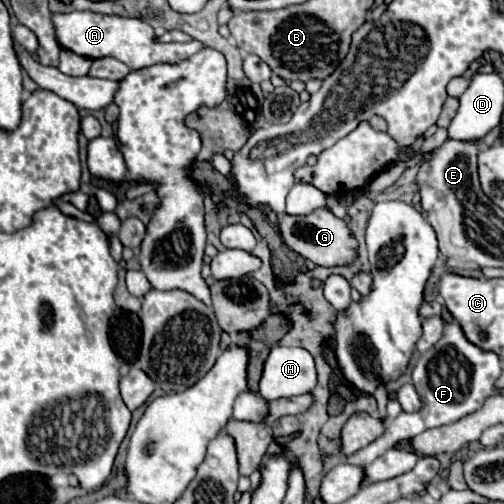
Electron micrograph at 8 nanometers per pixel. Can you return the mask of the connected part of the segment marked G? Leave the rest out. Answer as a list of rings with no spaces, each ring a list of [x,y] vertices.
[[[315,210],[313,214],[305,214],[305,218],[293,218],[291,214],[283,214],[279,220],[279,232],[283,236],[283,242],[301,254],[303,258],[309,258],[313,264],[321,266],[339,266],[347,264],[355,258],[357,242],[351,236],[345,222],[337,216],[333,216],[329,210]]]

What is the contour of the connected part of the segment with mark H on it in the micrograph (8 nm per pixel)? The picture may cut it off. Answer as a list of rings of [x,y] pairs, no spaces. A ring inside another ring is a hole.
[[[275,346],[265,360],[259,394],[267,400],[291,398],[317,386],[317,368],[305,348]]]

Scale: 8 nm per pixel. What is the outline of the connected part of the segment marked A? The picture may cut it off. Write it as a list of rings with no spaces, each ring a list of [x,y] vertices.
[[[69,12],[69,14],[55,14],[53,24],[57,30],[57,40],[63,48],[73,50],[87,58],[103,58],[111,56],[127,64],[131,70],[157,64],[157,62],[179,62],[189,56],[193,56],[197,50],[201,50],[201,42],[191,40],[185,44],[159,44],[155,42],[153,28],[139,20],[139,18],[121,18],[121,16],[109,16],[109,14],[95,14],[95,12]]]

